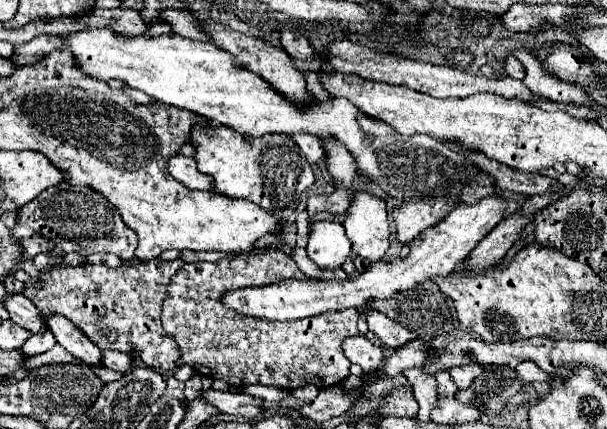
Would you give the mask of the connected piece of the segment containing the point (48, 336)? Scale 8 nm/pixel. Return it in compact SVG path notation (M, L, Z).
M45 331L45 333L33 333L29 337L29 341L25 341L23 345L23 353L25 355L39 355L39 353L45 353L49 349L53 349L57 345L53 333Z

